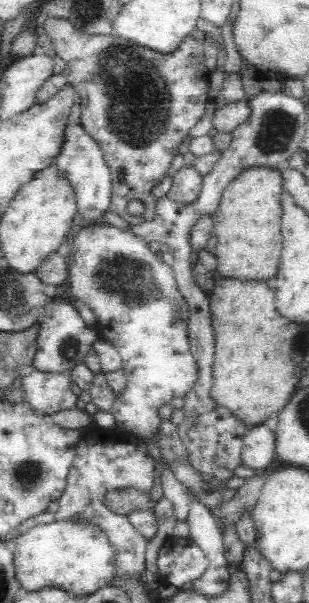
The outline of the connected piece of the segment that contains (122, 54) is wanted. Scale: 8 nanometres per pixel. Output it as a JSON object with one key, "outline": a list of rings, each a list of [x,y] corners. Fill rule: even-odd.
{"outline":[[[49,18],[45,22],[44,31],[46,37],[50,40],[51,46],[56,50],[56,54],[66,63],[66,79],[67,84],[73,89],[74,96],[79,100],[80,104],[80,117],[79,124],[81,125],[82,131],[99,147],[99,150],[103,153],[103,158],[111,171],[113,177],[113,188],[112,188],[112,206],[111,211],[115,214],[122,216],[130,225],[139,224],[148,220],[155,215],[155,197],[150,193],[151,189],[159,183],[166,176],[166,171],[171,165],[171,161],[177,156],[180,150],[180,144],[183,139],[189,134],[189,130],[199,122],[200,118],[205,112],[205,104],[209,99],[209,74],[211,73],[205,65],[204,52],[202,49],[202,41],[193,38],[189,35],[184,38],[179,46],[172,53],[160,53],[157,50],[151,50],[144,46],[139,46],[130,40],[121,38],[115,34],[113,35],[93,35],[82,33],[81,31],[74,29],[73,25],[70,25],[67,21],[57,18]],[[103,74],[103,80],[105,82],[95,82],[95,79]],[[133,200],[139,200],[143,204],[143,212],[139,216],[131,214],[127,210],[129,202]]]}

